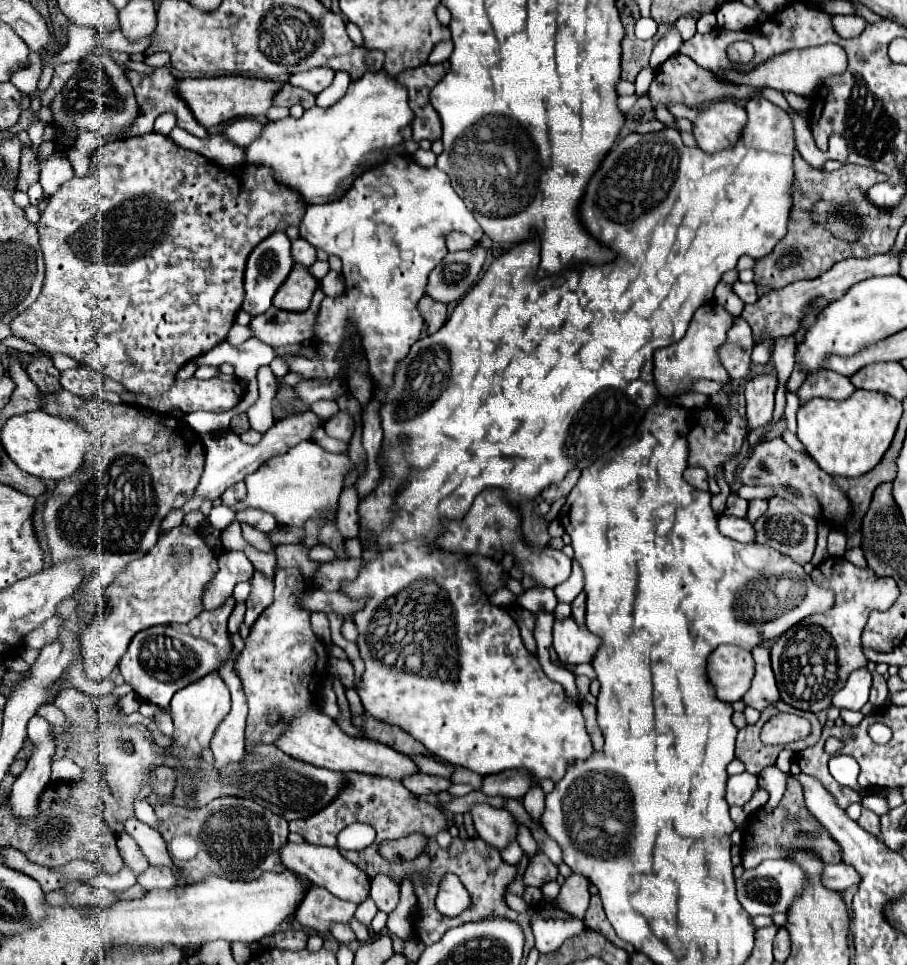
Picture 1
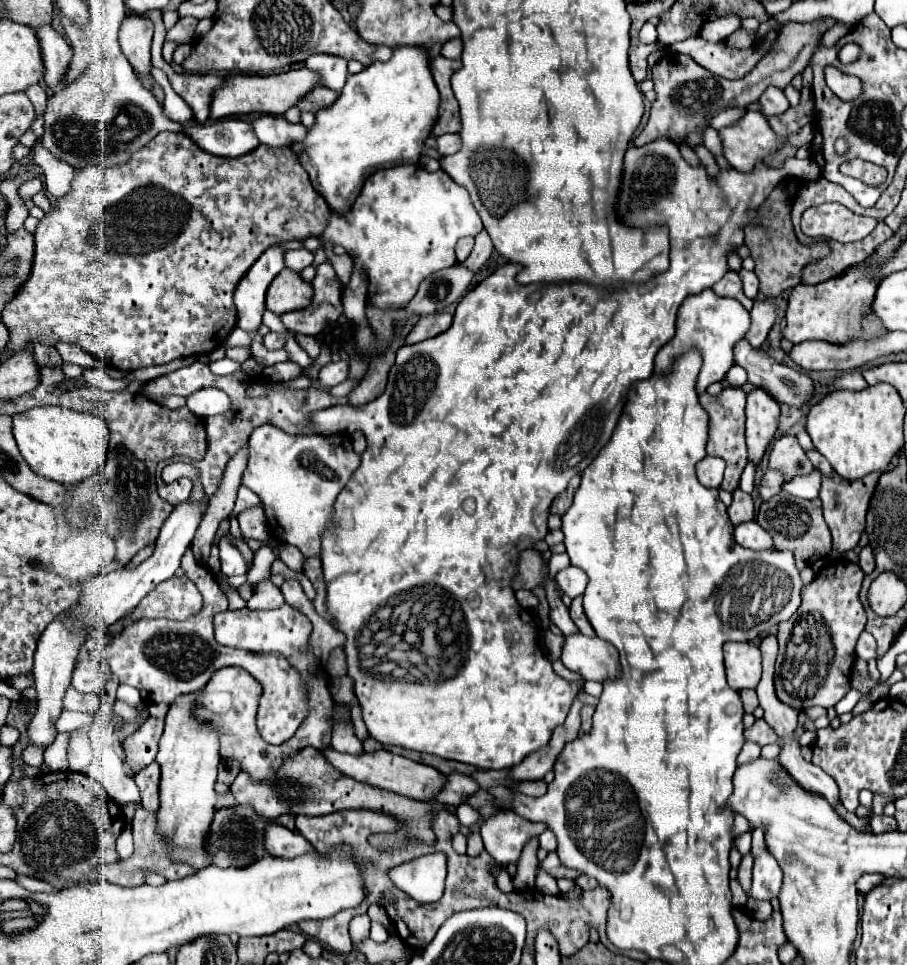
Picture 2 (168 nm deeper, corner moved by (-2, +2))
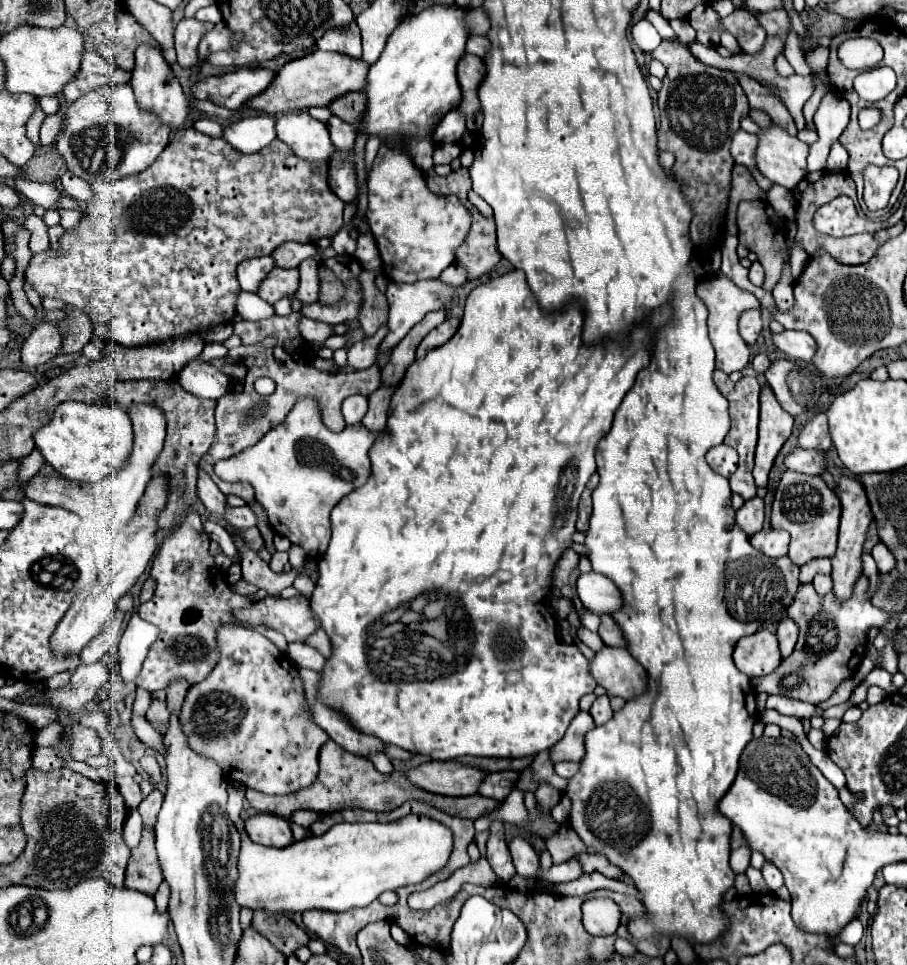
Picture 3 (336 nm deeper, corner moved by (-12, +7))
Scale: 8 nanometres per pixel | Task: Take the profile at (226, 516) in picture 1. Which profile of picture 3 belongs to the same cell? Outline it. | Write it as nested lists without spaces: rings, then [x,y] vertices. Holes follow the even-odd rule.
[[[204,521],[202,527],[204,527],[204,533],[208,535],[208,539],[216,541],[228,557],[236,559],[236,551],[238,551],[238,549],[236,549],[236,545],[234,545],[230,533],[224,529],[222,523],[218,523],[218,521]]]

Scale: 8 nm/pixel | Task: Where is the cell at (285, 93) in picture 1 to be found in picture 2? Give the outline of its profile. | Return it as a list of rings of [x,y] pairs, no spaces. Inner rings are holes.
[[[318,86],[318,88],[310,90],[310,92],[298,102],[298,108],[316,114],[318,110],[322,110],[322,106],[330,106],[330,102],[334,102],[334,98],[338,98],[338,94],[336,94],[334,90],[326,90],[326,88]]]

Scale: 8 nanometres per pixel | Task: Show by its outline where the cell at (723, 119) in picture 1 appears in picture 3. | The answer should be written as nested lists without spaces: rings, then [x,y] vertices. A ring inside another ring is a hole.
[[[774,123],[770,129],[762,129],[758,137],[756,163],[760,173],[776,185],[794,189],[808,175],[808,145]]]

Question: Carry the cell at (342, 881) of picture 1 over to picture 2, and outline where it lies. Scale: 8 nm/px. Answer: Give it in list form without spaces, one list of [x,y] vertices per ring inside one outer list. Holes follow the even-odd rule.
[[[272,824],[270,830],[266,830],[266,850],[276,858],[298,858],[314,852],[314,846],[302,834]]]

